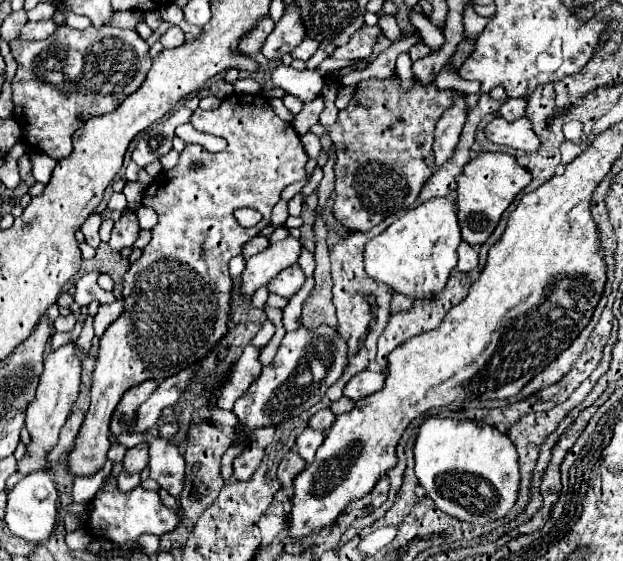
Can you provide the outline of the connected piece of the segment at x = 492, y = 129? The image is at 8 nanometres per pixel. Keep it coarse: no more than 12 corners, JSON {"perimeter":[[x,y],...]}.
{"perimeter":[[496,116],[484,128],[494,144],[534,152],[540,140],[528,116]]}

